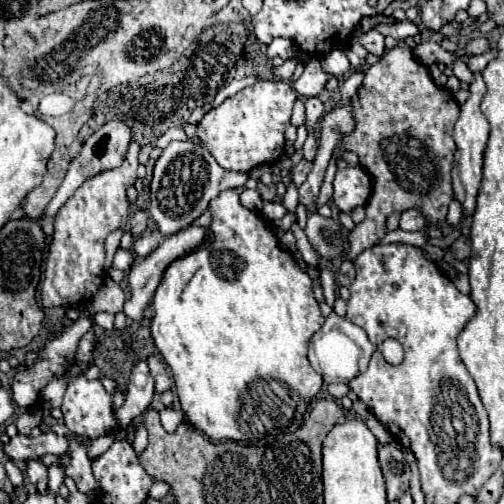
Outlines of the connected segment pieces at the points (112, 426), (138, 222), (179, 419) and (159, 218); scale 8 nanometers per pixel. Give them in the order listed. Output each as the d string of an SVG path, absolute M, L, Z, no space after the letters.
M83 373L69 379L63 397L63 417L71 431L89 439L119 429L113 413L113 395L101 385L101 381L89 381Z
M139 209L139 211L135 211L133 215L131 215L131 219L129 219L129 227L131 227L131 235L133 237L139 237L143 231L145 231L145 227L147 227L147 211L143 211L143 209Z
M161 409L161 425L165 431L173 433L177 431L177 427L185 421L183 413L181 411L175 411L175 409Z
M171 141L159 155L153 169L149 213L163 235L173 235L179 229L189 227L207 209L209 201L217 197L223 189L243 187L247 179L249 173L223 169L217 159L213 159L209 151L205 151L205 147L191 141Z

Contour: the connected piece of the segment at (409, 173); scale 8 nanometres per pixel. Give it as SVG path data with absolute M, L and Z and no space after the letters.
M393 47L385 51L385 55L367 71L363 85L359 87L359 97L353 99L353 111L357 127L351 135L345 137L345 149L355 151L359 155L359 163L373 177L373 193L367 205L365 221L355 225L349 233L349 259L355 259L363 249L373 247L387 233L385 219L393 211L403 209L419 209L427 221L441 221L447 215L449 201L453 199L451 187L451 169L455 155L453 141L453 125L459 119L459 105L453 95L443 87L437 87L423 63L413 57L409 47Z

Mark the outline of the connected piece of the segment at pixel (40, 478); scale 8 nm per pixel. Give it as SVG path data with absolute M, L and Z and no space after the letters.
M27 461L25 475L37 487L37 491L45 491L45 487L47 487L47 467L43 463L39 463L39 461Z

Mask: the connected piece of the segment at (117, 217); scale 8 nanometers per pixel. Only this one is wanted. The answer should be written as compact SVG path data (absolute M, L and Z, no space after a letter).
M133 141L121 167L103 171L85 181L75 191L75 195L59 209L55 217L53 243L49 247L49 257L45 263L45 281L41 289L43 307L57 307L57 305L67 307L73 303L87 303L103 285L105 279L103 241L111 231L123 229L131 215L131 205L125 195L125 189L135 183L139 153L141 147L139 143Z

